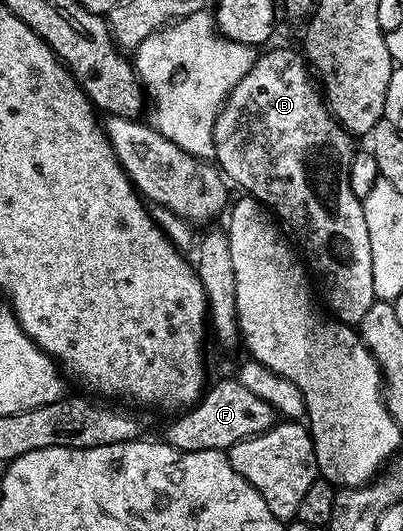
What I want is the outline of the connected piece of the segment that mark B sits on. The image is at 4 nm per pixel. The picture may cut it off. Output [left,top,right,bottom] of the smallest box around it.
[213,49,377,327]

